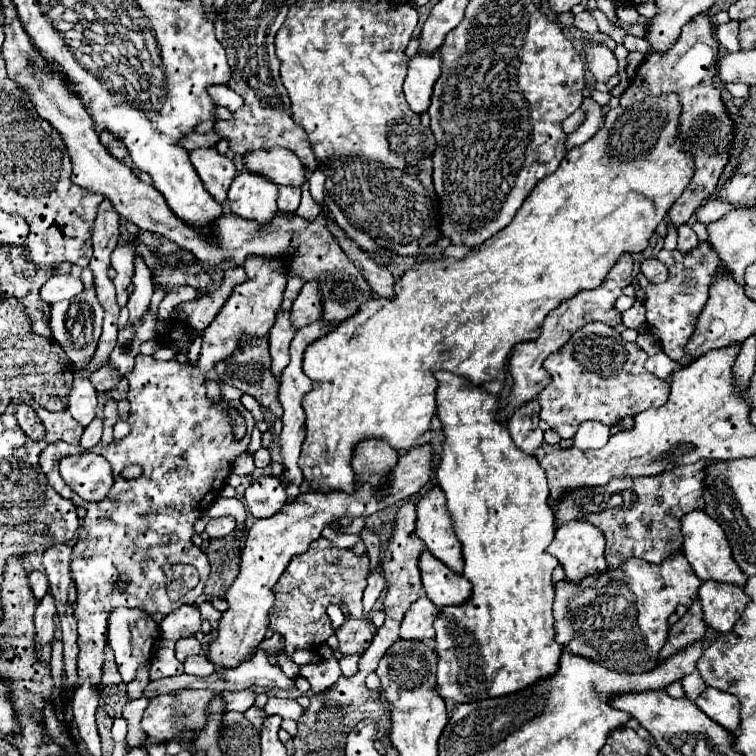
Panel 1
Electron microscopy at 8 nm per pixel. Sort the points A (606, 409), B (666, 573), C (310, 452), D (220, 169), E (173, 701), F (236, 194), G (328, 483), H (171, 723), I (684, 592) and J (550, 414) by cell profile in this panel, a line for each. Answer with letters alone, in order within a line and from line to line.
A J
B I
C G
D
E H
F

